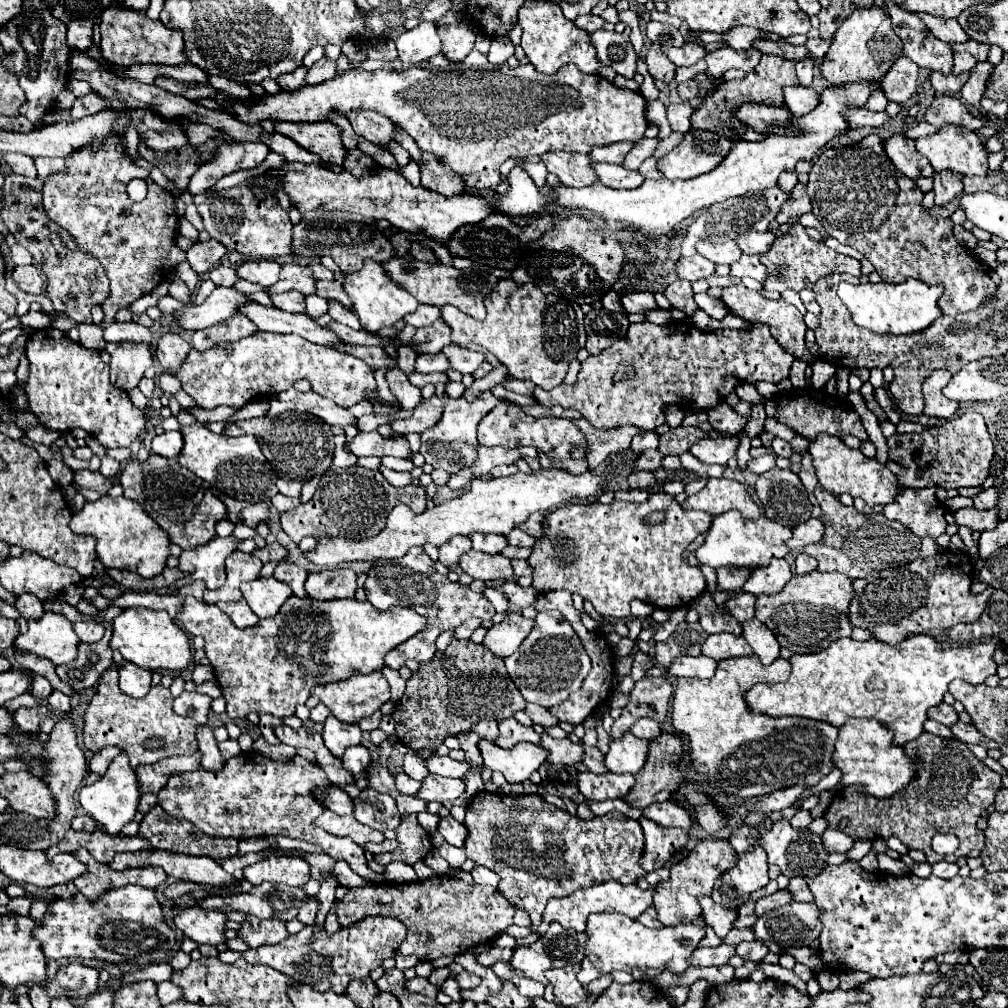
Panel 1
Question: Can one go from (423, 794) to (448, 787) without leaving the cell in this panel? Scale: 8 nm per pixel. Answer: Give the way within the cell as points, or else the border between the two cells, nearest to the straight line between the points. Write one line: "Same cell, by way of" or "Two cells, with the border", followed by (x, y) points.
Same cell, by way of (450, 792)

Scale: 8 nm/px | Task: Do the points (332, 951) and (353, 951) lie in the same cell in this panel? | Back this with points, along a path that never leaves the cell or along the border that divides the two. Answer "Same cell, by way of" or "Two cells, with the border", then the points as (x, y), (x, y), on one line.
Same cell, by way of (353, 947)

